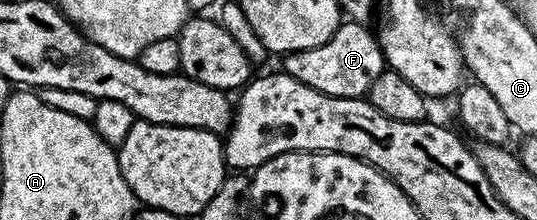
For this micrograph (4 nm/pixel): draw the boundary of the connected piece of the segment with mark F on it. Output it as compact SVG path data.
M354 21L340 22L335 36L325 45L304 51L288 51L282 56L282 70L289 77L309 85L326 95L362 99L370 92L373 81L385 70L383 51L370 26Z

